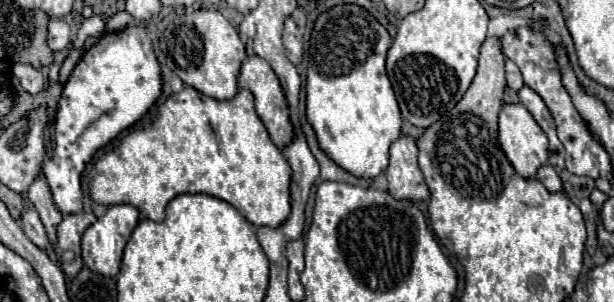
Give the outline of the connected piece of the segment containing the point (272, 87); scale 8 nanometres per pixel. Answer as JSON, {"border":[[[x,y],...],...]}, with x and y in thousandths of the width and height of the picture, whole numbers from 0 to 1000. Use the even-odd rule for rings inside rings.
{"border":[[[407,185],[397,199],[394,225],[391,225],[391,252],[388,252],[388,291],[404,291],[414,311],[414,338],[417,338],[417,371],[423,384],[423,397],[430,404],[443,470],[453,490],[463,490],[476,450],[479,450],[479,424],[472,404],[472,371],[469,371],[469,344],[459,305],[459,285],[453,272],[453,252],[446,245],[446,232],[440,225],[440,212],[433,199],[427,199],[423,185]]]}

